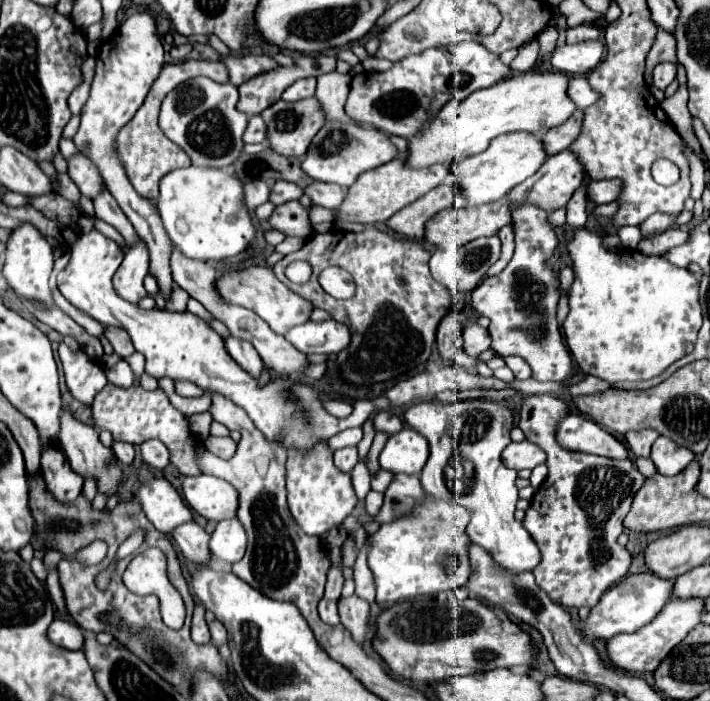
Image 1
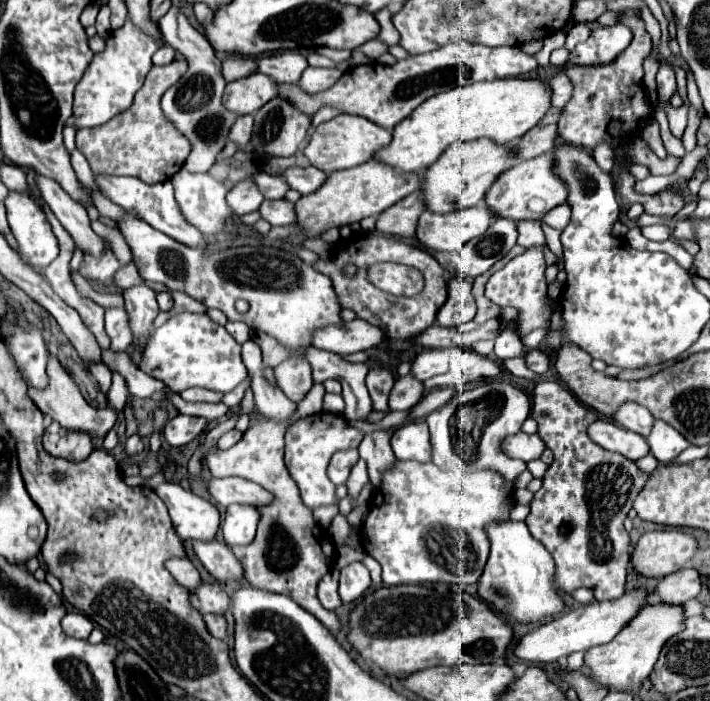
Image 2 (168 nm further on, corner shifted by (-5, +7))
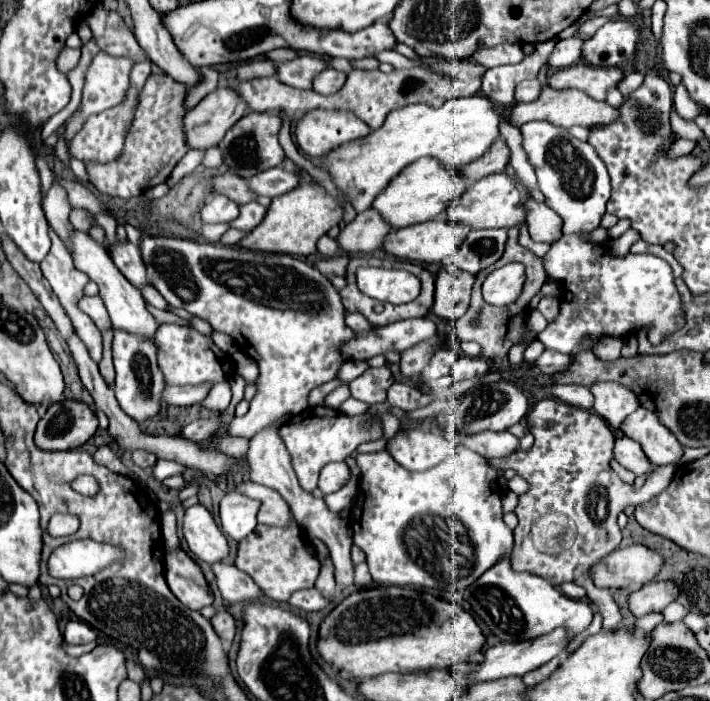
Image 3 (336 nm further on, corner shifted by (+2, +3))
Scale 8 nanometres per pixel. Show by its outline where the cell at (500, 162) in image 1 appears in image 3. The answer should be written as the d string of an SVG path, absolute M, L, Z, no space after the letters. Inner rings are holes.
M420 158L418 162L410 164L410 168L404 168L388 188L376 196L372 202L372 208L376 208L382 218L392 226L392 228L404 228L410 224L420 224L434 220L436 216L444 214L444 210L466 192L468 184L466 178L458 174L458 170L446 168L440 160L432 158Z

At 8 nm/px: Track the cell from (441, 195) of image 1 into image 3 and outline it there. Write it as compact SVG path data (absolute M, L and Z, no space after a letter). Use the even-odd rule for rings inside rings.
M374 208L362 212L356 216L354 222L346 224L342 232L338 234L336 242L340 244L342 252L362 252L362 254L372 254L378 252L384 244L386 234L392 228L382 220L380 212Z

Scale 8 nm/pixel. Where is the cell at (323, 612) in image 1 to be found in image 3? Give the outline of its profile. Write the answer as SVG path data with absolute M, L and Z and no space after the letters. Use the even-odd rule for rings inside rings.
M310 588L310 590L294 592L290 598L290 604L306 612L316 612L326 608L330 604L330 598L324 598L324 594L318 588Z

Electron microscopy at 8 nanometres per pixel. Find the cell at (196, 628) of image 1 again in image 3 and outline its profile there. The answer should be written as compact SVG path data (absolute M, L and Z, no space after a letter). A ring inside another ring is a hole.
M222 608L210 622L212 622L216 634L220 636L220 640L224 640L224 642L228 642L228 644L234 640L234 634L236 634L236 622L234 622L234 618L232 618L224 608Z

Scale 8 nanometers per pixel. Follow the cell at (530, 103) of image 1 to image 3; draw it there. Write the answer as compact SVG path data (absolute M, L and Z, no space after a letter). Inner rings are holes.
M482 94L468 98L452 98L438 108L428 104L410 104L406 108L390 112L384 126L370 132L366 138L358 138L342 144L326 156L330 164L330 176L342 192L350 192L352 206L359 213L369 209L372 202L392 180L422 156L434 156L448 168L464 168L466 164L484 156L484 152L500 136L500 122L510 120L510 112L498 108Z

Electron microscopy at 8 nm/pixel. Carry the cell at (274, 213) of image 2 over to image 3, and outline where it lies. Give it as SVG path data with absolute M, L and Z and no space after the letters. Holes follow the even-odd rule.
M248 202L248 204L240 206L240 216L238 216L236 220L232 220L230 226L232 226L232 228L238 228L238 230L250 232L252 228L256 228L256 226L264 220L266 212L268 212L268 210L266 210L262 204L258 204L258 202Z

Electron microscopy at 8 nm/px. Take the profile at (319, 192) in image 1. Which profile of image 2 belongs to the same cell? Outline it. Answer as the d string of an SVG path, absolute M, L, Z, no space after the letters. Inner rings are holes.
M293 166L293 168L287 168L281 176L285 178L291 190L297 190L299 194L311 194L325 182L327 174L315 166L307 166L307 168Z

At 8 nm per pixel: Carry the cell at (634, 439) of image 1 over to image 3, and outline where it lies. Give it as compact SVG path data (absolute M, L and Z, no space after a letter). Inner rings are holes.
M600 382L600 384L594 384L590 392L594 394L594 410L614 430L620 430L622 420L626 420L626 416L630 412L638 410L638 400L636 400L634 392L630 392L628 388L624 388L620 384Z

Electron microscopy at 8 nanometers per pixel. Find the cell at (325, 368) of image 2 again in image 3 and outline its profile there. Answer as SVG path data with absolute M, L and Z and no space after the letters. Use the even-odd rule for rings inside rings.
M346 360L346 362L342 362L342 366L340 366L340 370L338 370L336 378L338 378L338 380L342 380L342 384L350 384L350 382L352 382L354 378L358 378L366 368L368 368L368 366L366 366L366 362Z

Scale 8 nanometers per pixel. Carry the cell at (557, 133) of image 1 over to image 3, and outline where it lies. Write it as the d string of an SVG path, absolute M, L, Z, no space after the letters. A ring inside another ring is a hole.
M498 138L482 158L478 158L472 164L466 164L460 172L468 182L476 182L484 176L504 172L508 162L510 162L510 148L502 138Z

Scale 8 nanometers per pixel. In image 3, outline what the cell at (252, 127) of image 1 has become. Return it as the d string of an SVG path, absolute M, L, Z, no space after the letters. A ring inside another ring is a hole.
M214 146L214 148L208 148L206 150L206 158L202 162L206 168L220 168L222 166L222 150L220 146Z

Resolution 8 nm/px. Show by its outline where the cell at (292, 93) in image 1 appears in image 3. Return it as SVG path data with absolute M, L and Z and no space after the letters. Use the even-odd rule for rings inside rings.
M326 68L322 74L318 74L314 78L312 90L318 92L318 94L334 94L334 92L338 92L344 86L344 82L346 82L346 74L344 72Z

